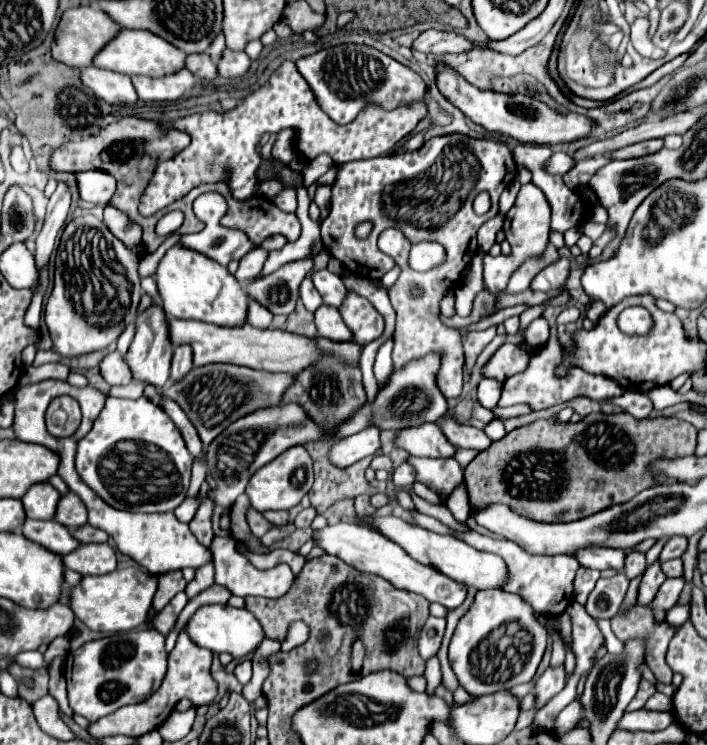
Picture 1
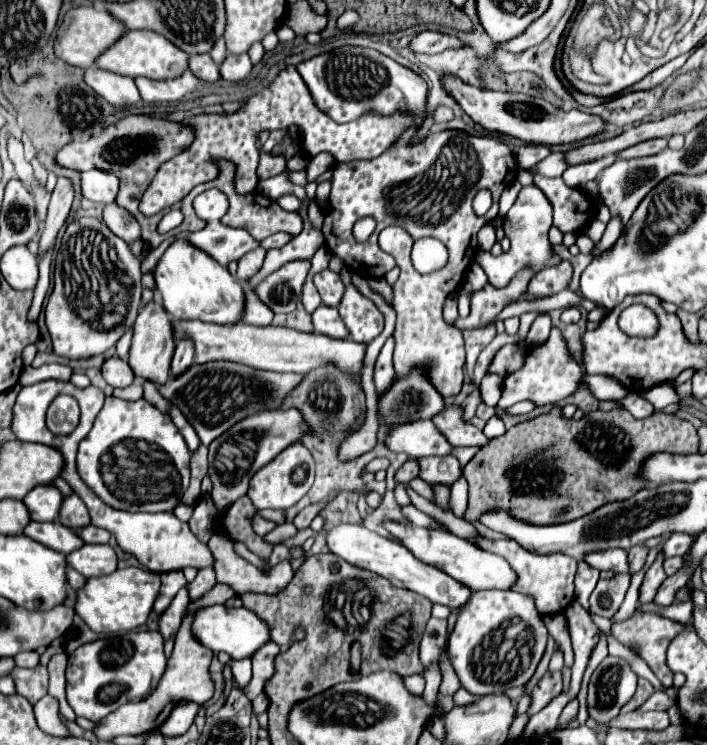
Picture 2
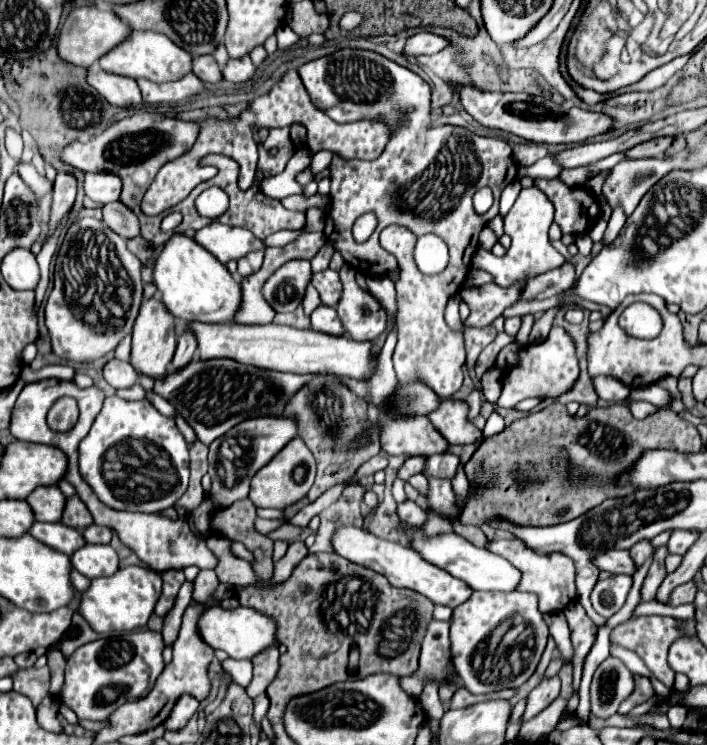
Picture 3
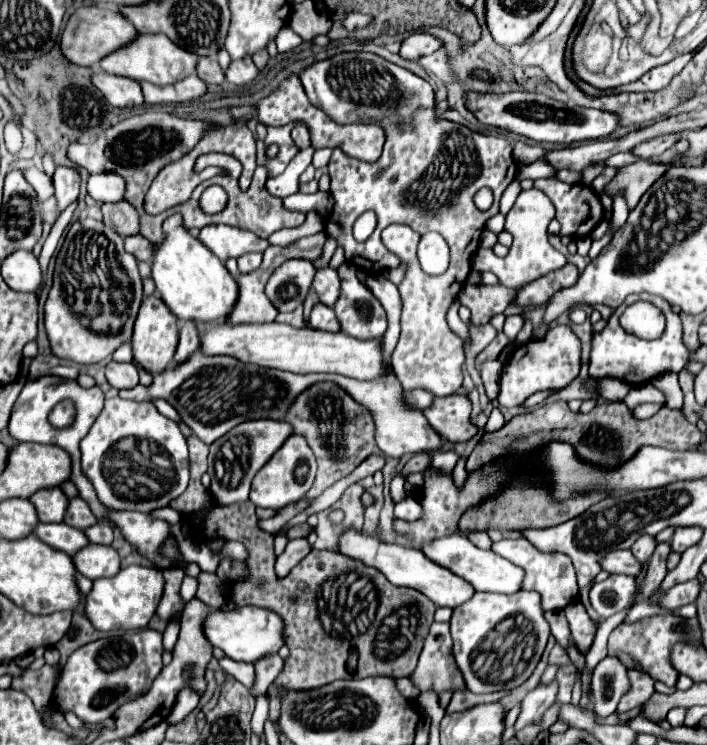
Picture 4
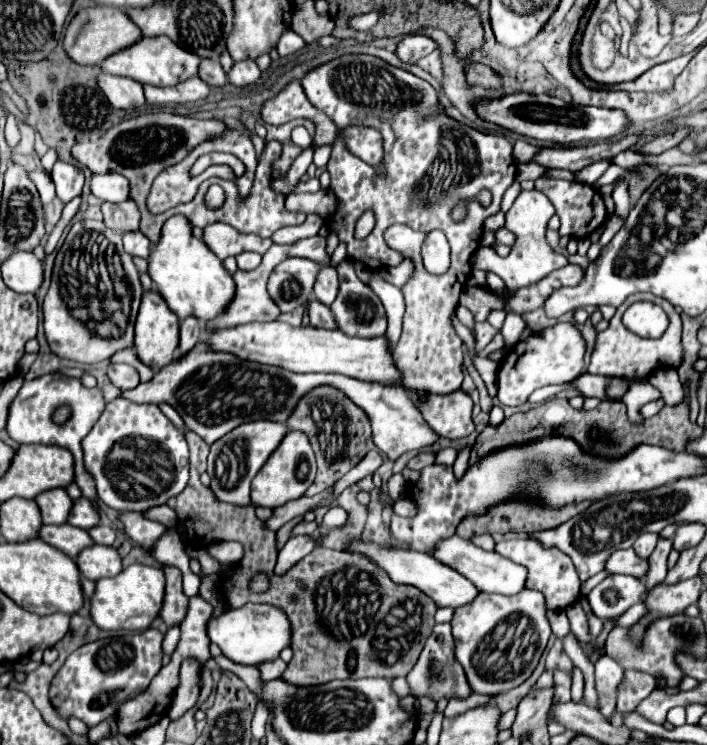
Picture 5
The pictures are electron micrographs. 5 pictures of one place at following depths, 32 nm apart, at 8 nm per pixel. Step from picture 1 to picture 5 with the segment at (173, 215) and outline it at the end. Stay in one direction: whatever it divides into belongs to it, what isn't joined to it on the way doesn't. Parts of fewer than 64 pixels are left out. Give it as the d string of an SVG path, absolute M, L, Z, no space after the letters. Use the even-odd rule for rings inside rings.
M180 214L164 222L162 238L152 246L148 274L154 280L158 294L180 320L188 316L194 316L202 322L214 320L228 308L236 294L236 284L222 260L216 258L200 238L192 236L192 226Z

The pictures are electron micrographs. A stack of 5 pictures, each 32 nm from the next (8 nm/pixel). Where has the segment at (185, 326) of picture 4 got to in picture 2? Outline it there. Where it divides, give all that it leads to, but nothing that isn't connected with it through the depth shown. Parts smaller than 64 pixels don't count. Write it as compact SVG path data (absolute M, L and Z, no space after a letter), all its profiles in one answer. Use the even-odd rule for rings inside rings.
M180 340L180 344L176 344L176 350L174 350L170 374L172 374L172 376L180 376L180 374L184 374L192 364L194 364L192 344L188 344L188 340Z

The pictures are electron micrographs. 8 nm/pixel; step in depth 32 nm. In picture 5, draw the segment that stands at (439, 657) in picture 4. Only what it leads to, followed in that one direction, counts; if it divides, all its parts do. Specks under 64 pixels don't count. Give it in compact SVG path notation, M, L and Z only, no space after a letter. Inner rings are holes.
M434 624L432 634L426 640L426 646L414 666L414 670L406 676L408 684L414 692L414 698L430 696L434 700L446 698L466 698L472 690L468 688L468 680L464 680L464 670L460 668L458 660L454 658L454 638L450 632L450 624Z

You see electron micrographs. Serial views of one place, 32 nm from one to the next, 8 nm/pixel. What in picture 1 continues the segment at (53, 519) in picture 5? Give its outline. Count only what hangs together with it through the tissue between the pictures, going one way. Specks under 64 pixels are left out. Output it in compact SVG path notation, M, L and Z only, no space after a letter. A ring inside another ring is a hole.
M48 482L32 484L22 496L26 516L32 516L36 520L52 520L58 500L60 500L58 490L52 488Z

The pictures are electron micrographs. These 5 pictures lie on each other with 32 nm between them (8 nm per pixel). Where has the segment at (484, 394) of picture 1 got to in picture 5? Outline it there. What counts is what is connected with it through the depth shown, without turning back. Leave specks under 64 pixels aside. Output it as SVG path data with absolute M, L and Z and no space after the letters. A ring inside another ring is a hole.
M474 356L474 364L476 364L476 370L480 372L480 376L486 384L486 390L488 390L490 398L494 398L498 394L498 368L500 368L500 362L490 360L490 358Z

